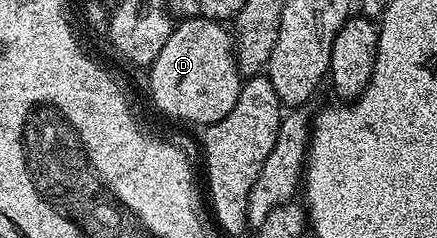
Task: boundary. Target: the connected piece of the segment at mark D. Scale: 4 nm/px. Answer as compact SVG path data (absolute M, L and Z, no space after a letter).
M181 18L173 26L166 45L162 45L162 53L152 63L148 79L148 87L152 90L152 103L164 115L172 119L181 119L184 123L200 123L207 125L217 123L230 109L234 109L234 101L238 101L242 76L236 68L236 49L234 35L228 31L223 22L215 19Z

